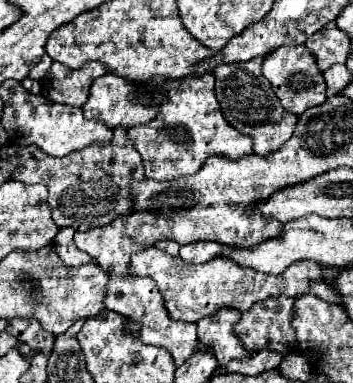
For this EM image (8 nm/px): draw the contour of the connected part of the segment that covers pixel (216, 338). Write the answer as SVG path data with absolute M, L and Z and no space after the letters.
M221 309L213 317L205 317L197 323L199 327L199 345L211 345L219 365L225 365L233 359L247 359L251 357L249 351L243 349L239 337L233 333L235 323L239 321L241 313L235 309Z

